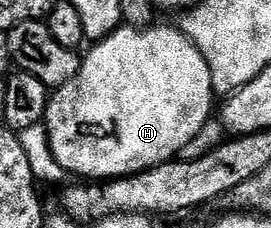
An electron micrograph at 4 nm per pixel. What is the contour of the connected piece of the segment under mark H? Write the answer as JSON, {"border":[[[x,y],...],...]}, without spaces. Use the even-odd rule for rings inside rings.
{"border":[[[159,24],[153,25],[151,28],[133,28],[121,25],[107,38],[95,43],[91,47],[92,51],[88,55],[86,53],[83,55],[80,71],[66,85],[59,87],[51,95],[46,115],[48,144],[52,150],[54,160],[63,170],[67,170],[69,175],[81,174],[84,177],[81,179],[84,180],[111,180],[123,178],[130,174],[138,174],[141,170],[149,170],[151,166],[173,161],[179,155],[176,153],[183,146],[190,145],[199,136],[200,129],[208,122],[208,117],[211,114],[213,117],[214,114],[214,106],[212,110],[212,98],[214,99],[212,79],[208,73],[208,65],[201,58],[199,52],[196,51],[195,46],[188,41],[187,37],[179,29],[176,30],[171,30],[168,26],[159,26]]]}

